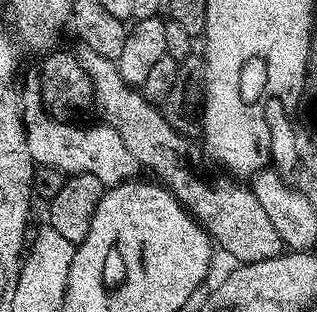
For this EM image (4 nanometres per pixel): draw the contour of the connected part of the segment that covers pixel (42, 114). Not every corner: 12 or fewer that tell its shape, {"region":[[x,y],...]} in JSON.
{"region":[[24,93],[26,147],[36,165],[89,173],[106,187],[137,176],[118,131],[55,121]]}

